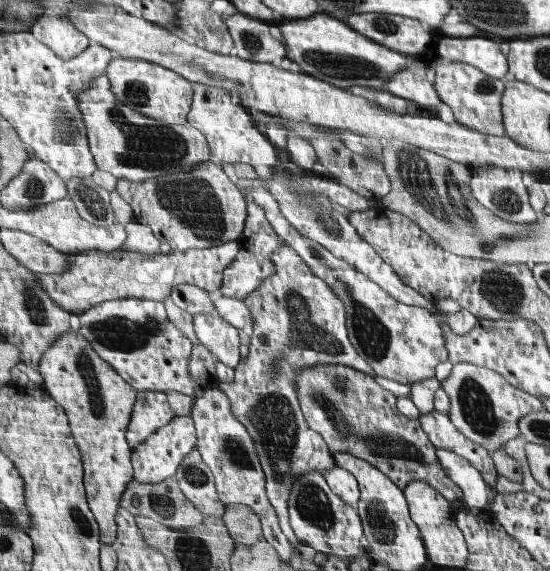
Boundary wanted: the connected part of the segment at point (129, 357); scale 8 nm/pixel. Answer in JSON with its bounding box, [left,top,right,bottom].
[79,300,196,397]

